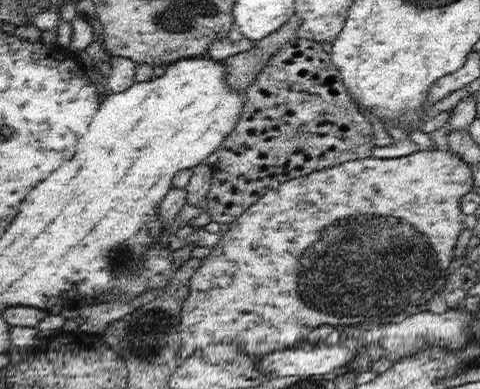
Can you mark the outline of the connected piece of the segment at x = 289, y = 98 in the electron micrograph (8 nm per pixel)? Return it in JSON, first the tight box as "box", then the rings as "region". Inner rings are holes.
{"box":[207,37,374,224],"region":[[[294,37],[269,58],[267,65],[245,90],[244,107],[237,125],[215,150],[219,157],[213,165],[211,190],[207,194],[210,218],[219,224],[230,223],[263,194],[278,188],[281,182],[368,158],[374,147],[372,125],[359,112],[346,90],[331,53],[324,51],[319,42]]]}

